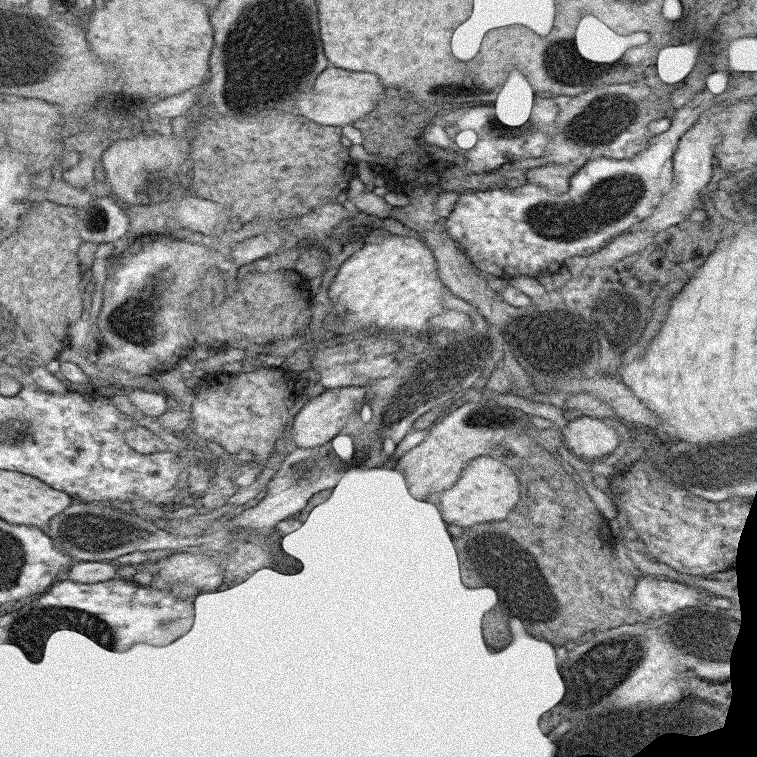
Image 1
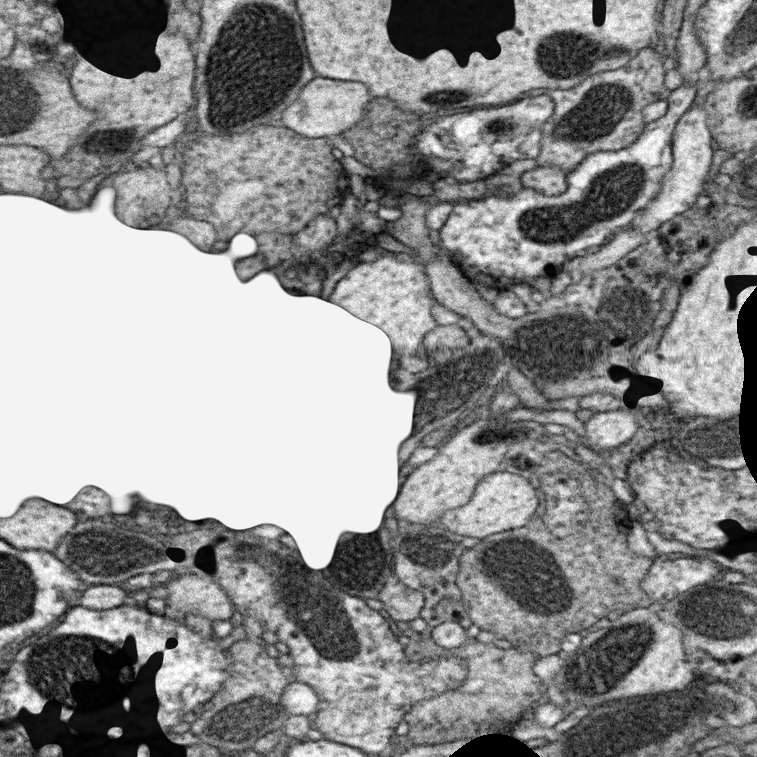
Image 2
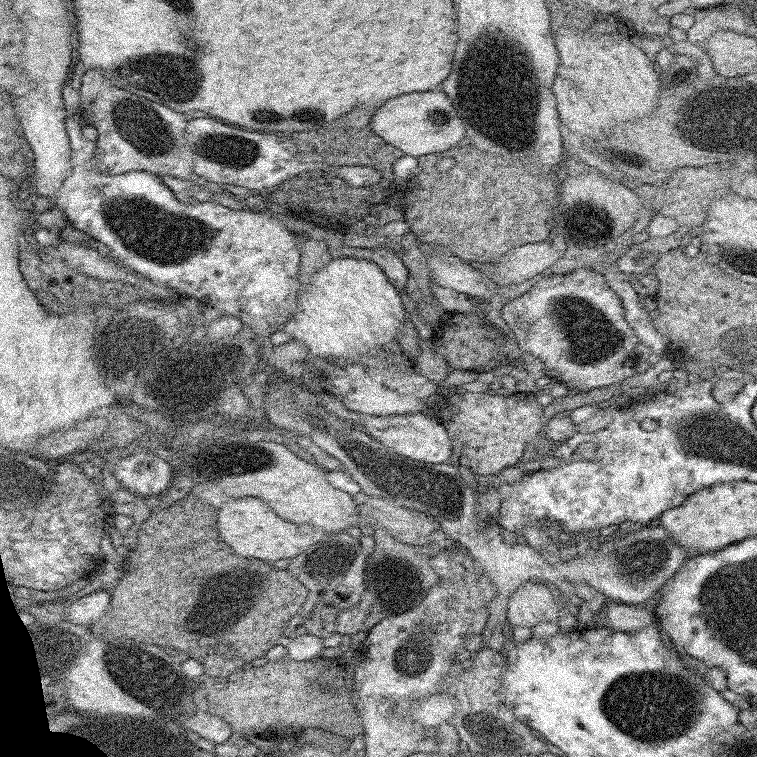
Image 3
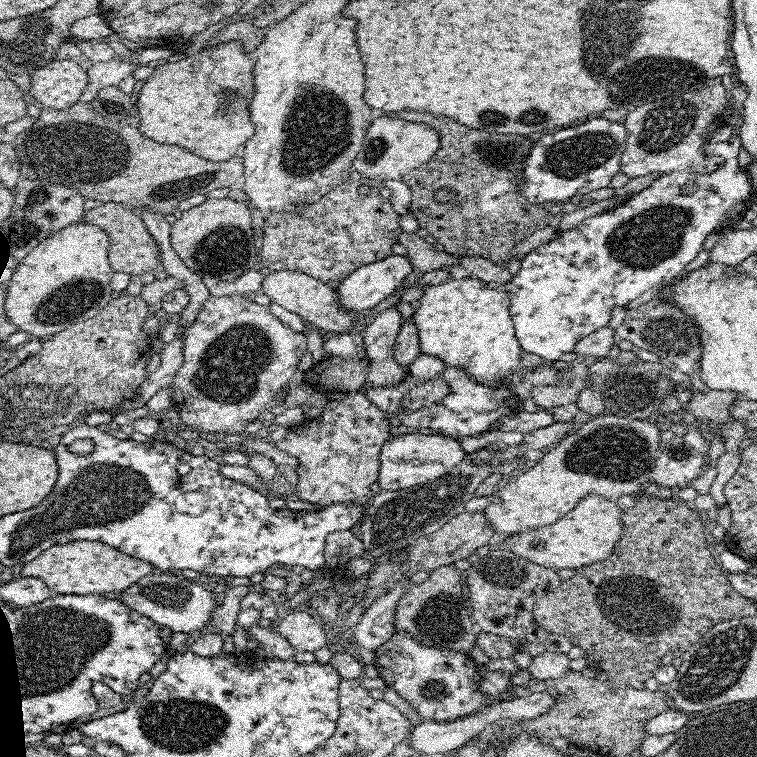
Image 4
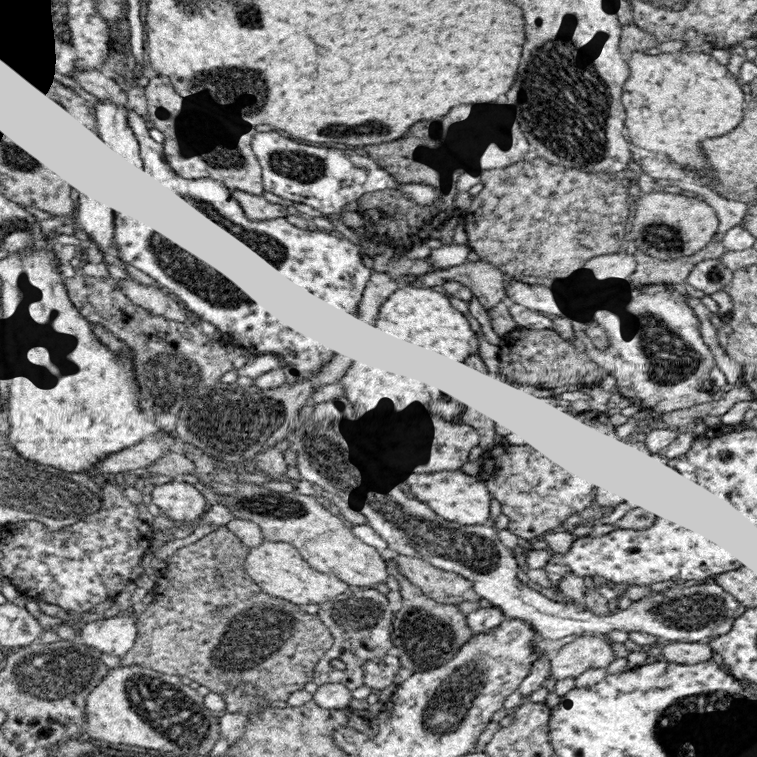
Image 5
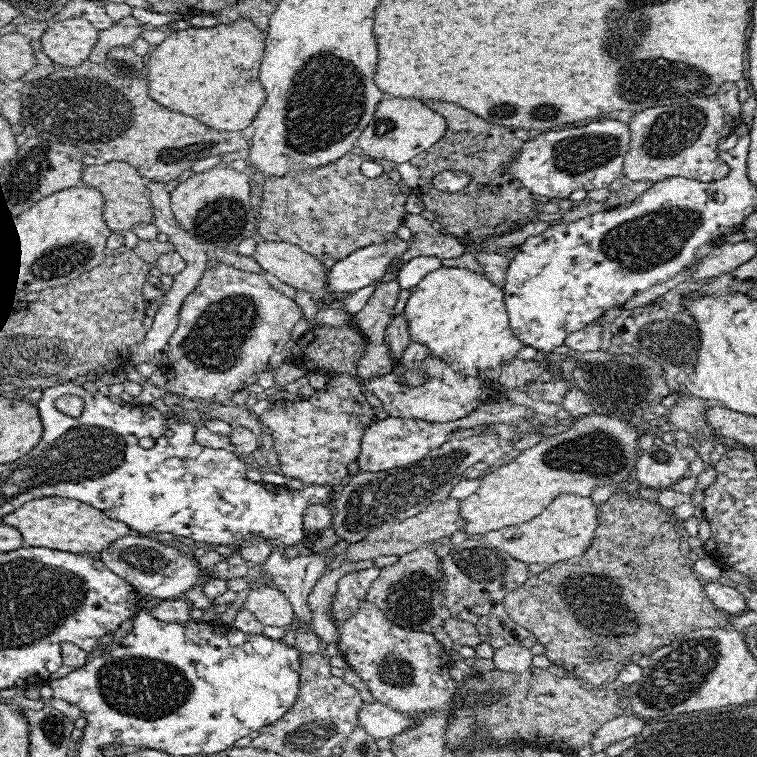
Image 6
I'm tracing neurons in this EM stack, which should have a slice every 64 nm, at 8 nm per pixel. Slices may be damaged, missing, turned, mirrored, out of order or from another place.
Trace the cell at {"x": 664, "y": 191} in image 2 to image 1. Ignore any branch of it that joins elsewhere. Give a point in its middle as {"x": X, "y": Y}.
{"x": 693, "y": 161}

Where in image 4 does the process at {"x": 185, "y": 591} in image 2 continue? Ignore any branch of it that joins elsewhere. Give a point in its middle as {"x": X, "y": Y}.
{"x": 303, "y": 628}

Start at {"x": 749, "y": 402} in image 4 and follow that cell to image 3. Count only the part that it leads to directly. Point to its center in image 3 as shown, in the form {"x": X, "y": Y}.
{"x": 59, "y": 444}

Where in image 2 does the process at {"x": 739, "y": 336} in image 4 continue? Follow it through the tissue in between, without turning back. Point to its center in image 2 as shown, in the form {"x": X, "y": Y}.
{"x": 723, "y": 358}

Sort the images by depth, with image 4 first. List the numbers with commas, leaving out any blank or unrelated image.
4, 6, 3, 5, 1, 2

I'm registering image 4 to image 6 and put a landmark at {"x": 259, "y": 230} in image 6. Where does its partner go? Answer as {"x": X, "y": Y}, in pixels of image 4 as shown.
{"x": 259, "y": 260}

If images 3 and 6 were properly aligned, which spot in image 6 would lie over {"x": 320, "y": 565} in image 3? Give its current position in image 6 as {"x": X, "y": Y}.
{"x": 492, "y": 573}

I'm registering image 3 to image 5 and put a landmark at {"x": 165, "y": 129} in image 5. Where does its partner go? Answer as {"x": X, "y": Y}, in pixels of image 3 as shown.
{"x": 100, "y": 124}

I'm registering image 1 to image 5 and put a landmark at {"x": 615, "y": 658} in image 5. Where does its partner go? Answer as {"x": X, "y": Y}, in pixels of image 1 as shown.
{"x": 164, "y": 573}

